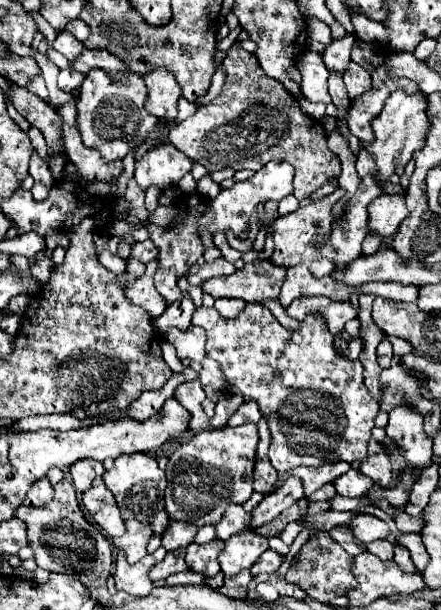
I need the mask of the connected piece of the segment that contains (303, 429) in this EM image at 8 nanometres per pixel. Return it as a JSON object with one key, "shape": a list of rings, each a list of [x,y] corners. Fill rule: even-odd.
{"shape":[[[248,303],[236,319],[224,319],[214,307],[198,307],[192,317],[192,325],[206,329],[206,355],[220,363],[226,381],[236,387],[244,401],[256,401],[266,417],[272,433],[270,463],[276,471],[290,471],[300,465],[324,465],[336,461],[366,461],[368,441],[372,437],[374,419],[378,413],[378,401],[370,397],[364,385],[362,363],[350,361],[334,349],[334,335],[326,329],[326,323],[318,315],[308,315],[300,321],[296,331],[284,329],[278,319],[260,303]]]}

